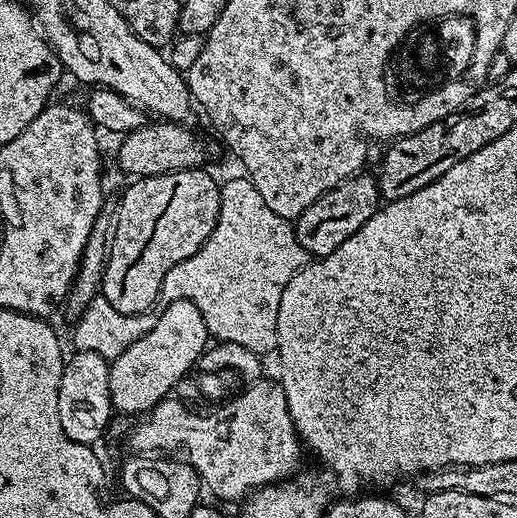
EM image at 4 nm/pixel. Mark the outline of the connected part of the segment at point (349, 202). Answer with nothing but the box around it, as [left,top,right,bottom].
[294,172,381,259]

